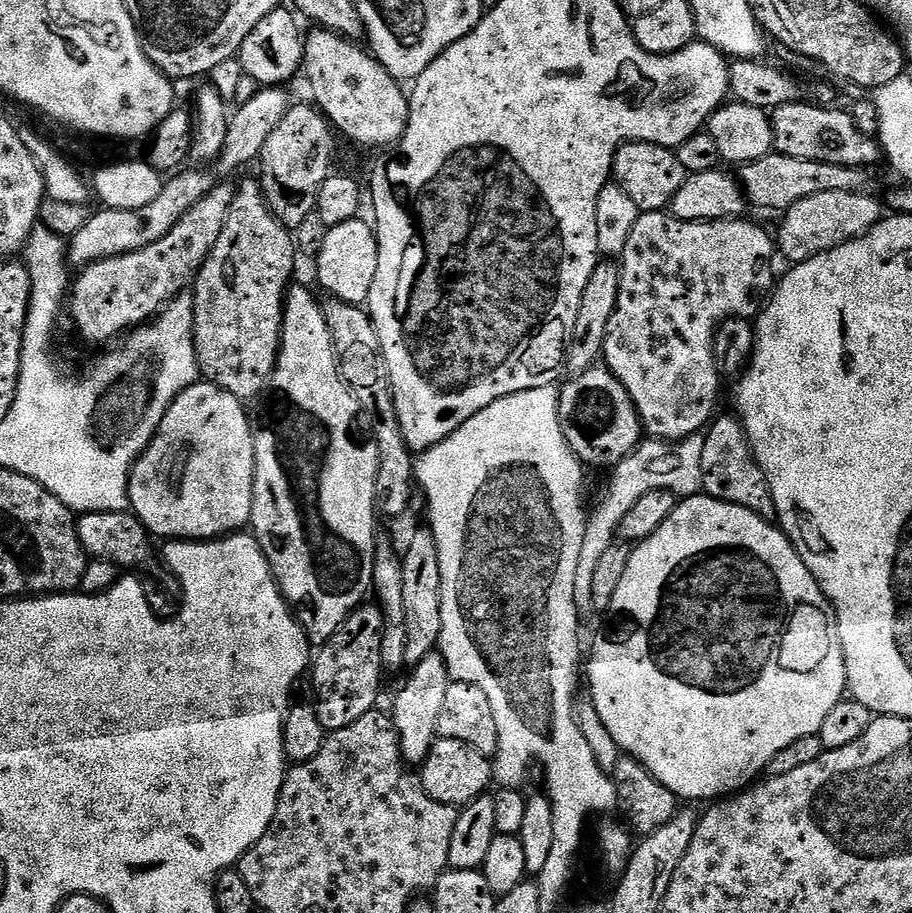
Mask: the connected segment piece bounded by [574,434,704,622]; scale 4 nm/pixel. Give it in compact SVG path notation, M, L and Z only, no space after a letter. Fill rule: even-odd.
M703 435L688 436L684 440L673 440L665 442L658 439L645 439L638 447L632 449L626 458L622 458L611 469L612 477L608 480L608 485L604 488L604 497L600 500L600 505L596 510L587 517L586 534L582 538L582 555L578 557L578 570L574 574L574 606L578 610L581 621L588 622L588 619L597 615L594 610L594 602L592 600L592 580L594 579L594 570L598 567L598 561L606 554L606 550L610 550L610 546L617 543L620 535L620 526L622 518L626 518L626 514L630 514L630 506L634 506L634 502L638 502L638 498L642 498L642 494L650 494L650 490L657 488L658 490L670 490L678 498L687 498L695 496L703 489L702 482L702 446L704 445Z

